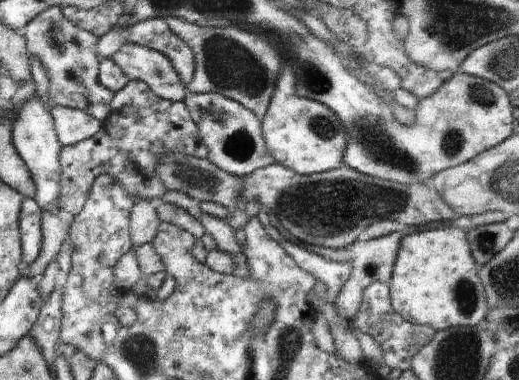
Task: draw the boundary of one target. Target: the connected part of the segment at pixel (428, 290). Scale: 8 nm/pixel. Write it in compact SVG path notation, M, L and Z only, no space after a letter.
M460 227L420 229L404 235L388 282L392 308L408 322L428 325L436 331L452 327L476 326L489 311L484 285L478 274L467 234Z

